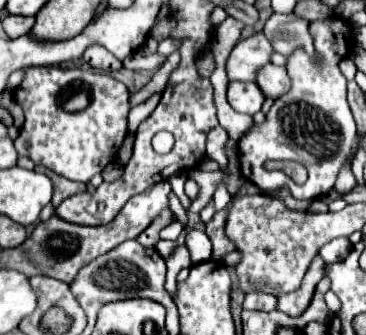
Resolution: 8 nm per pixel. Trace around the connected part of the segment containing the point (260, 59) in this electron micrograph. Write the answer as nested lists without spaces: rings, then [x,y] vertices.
[[[262,32],[240,40],[232,48],[226,60],[228,78],[230,80],[254,80],[256,70],[270,62],[270,54],[272,54],[272,46]]]

